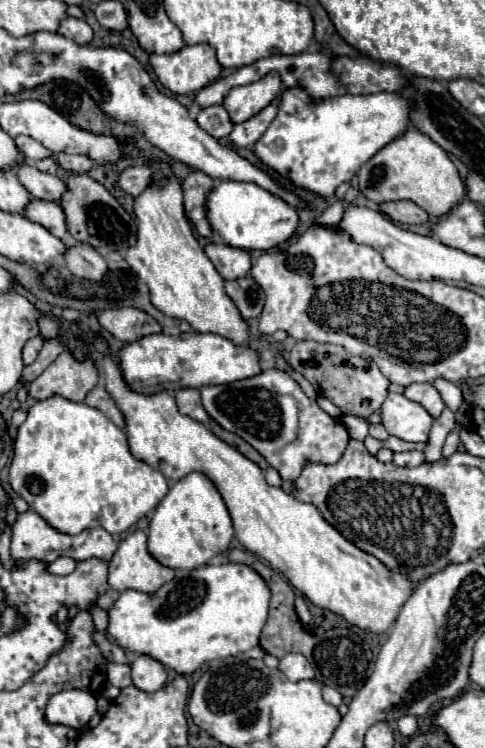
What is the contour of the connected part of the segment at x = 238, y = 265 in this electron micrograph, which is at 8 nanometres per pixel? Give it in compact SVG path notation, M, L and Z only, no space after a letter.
M206 245L206 255L222 275L222 279L244 277L252 269L252 257L244 249L234 249L230 245Z

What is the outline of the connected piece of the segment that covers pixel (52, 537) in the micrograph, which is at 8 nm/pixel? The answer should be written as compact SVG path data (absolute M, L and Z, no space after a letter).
M28 509L24 513L16 515L16 521L12 525L12 545L10 553L14 561L28 561L28 559L40 559L46 563L52 563L58 557L72 557L74 561L86 561L86 559L100 559L100 561L110 561L118 543L110 533L104 529L86 529L78 535L64 535L52 529L36 511Z

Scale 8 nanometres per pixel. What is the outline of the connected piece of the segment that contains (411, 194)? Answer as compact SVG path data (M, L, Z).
M408 127L400 137L384 145L370 161L366 161L358 171L358 179L362 195L376 201L378 205L386 201L410 199L430 217L446 215L456 203L464 199L464 185L450 157L442 153L440 145L434 145L430 137L414 127Z

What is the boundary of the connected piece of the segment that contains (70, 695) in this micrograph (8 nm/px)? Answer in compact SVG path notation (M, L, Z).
M82 689L60 691L50 697L44 717L48 723L60 723L74 729L88 725L96 713L96 699L92 693Z

